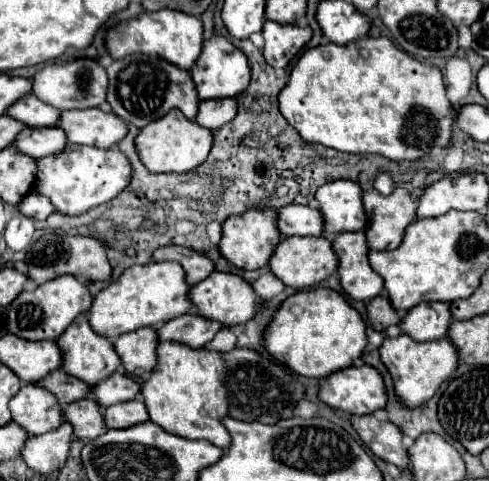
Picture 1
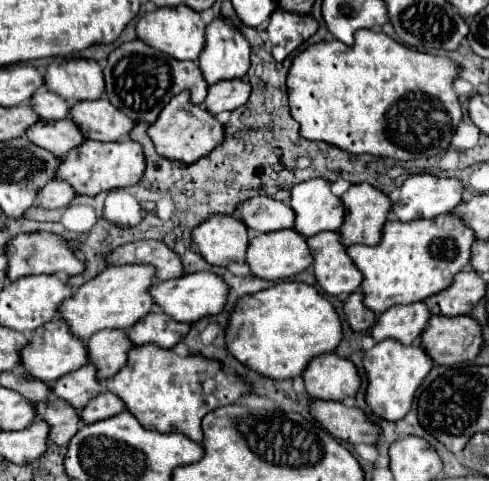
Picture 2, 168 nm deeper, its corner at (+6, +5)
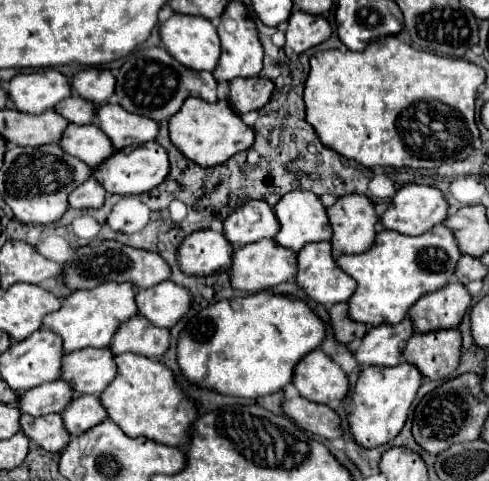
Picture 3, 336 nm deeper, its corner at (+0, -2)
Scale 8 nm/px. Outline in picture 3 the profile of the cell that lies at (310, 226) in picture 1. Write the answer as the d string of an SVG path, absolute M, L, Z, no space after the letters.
M265 200L243 202L223 222L223 236L229 240L233 248L241 248L263 238L273 238L277 232L279 222L275 220L273 208Z

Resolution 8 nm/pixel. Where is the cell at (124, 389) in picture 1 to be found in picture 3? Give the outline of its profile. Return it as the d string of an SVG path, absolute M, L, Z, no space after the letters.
M53 380L41 386L35 386L31 390L25 390L19 396L17 406L21 414L45 416L53 412L63 412L63 408L67 408L67 404L71 402L71 398L73 398L71 388L67 388L63 380Z

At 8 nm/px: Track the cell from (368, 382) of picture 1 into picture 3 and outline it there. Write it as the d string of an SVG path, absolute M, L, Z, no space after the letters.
M319 348L309 352L299 360L299 364L295 364L293 386L303 398L319 404L343 400L349 392L345 372Z

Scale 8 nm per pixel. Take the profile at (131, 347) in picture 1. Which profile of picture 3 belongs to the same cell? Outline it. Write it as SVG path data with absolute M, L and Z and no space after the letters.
M85 348L63 356L61 380L73 386L73 394L103 392L115 378L115 364L111 364L109 348Z

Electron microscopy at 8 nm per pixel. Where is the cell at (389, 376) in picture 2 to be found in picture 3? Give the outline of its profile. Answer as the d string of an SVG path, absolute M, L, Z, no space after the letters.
M399 362L391 368L363 368L351 394L351 408L347 410L347 424L353 440L365 450L393 442L407 420L409 406L421 382L423 376L419 370L407 362Z

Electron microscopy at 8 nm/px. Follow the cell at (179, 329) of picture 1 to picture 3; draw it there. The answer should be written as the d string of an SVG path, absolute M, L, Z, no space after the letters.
M133 316L127 322L123 322L111 344L109 350L113 354L133 352L147 358L161 358L169 348L169 330L167 328L155 328L153 324L147 324L141 316Z

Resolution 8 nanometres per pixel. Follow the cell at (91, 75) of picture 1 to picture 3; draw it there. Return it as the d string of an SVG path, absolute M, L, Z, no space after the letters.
M87 68L73 76L71 80L75 94L91 100L93 104L103 104L115 92L115 76L111 70L101 68Z

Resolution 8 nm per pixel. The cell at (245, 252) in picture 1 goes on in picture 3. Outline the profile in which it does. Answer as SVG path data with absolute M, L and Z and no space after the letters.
M197 230L193 234L187 236L187 240L181 242L179 250L177 250L177 262L179 268L189 274L189 276L211 276L219 270L227 270L231 266L231 244L227 244L227 240L223 240L221 232L213 232L213 230Z

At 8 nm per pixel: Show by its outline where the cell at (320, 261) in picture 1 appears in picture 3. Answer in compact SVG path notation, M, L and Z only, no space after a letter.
M259 240L255 244L241 246L231 256L233 258L229 268L231 286L241 292L259 292L259 290L273 288L281 282L287 282L295 276L295 256L297 256L295 252L291 252L289 248L277 246L273 240Z

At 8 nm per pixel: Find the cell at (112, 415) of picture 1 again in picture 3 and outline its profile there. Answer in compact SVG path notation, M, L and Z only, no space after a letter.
M75 396L75 400L71 400L71 404L63 410L61 418L67 432L71 436L79 436L107 416L97 396Z

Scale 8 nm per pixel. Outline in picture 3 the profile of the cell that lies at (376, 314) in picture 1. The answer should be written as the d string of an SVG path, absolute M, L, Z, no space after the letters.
M339 302L335 306L331 306L329 310L329 316L331 316L331 328L333 328L333 338L339 342L339 344L349 344L349 342L355 342L355 340L361 340L363 334L367 332L367 328L355 320L351 320L347 316L347 304L345 302Z

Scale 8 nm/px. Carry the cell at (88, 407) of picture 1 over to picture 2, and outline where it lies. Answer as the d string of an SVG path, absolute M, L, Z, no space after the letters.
M55 395L49 401L37 403L35 409L37 409L39 417L51 425L49 439L55 441L57 445L67 445L81 427L79 413L67 401L57 399Z

